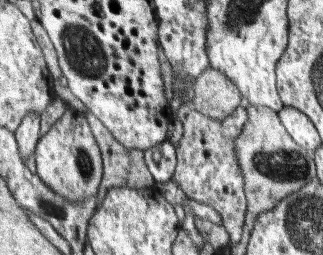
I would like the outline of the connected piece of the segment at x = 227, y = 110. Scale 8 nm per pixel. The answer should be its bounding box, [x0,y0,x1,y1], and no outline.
[191,66,240,120]

